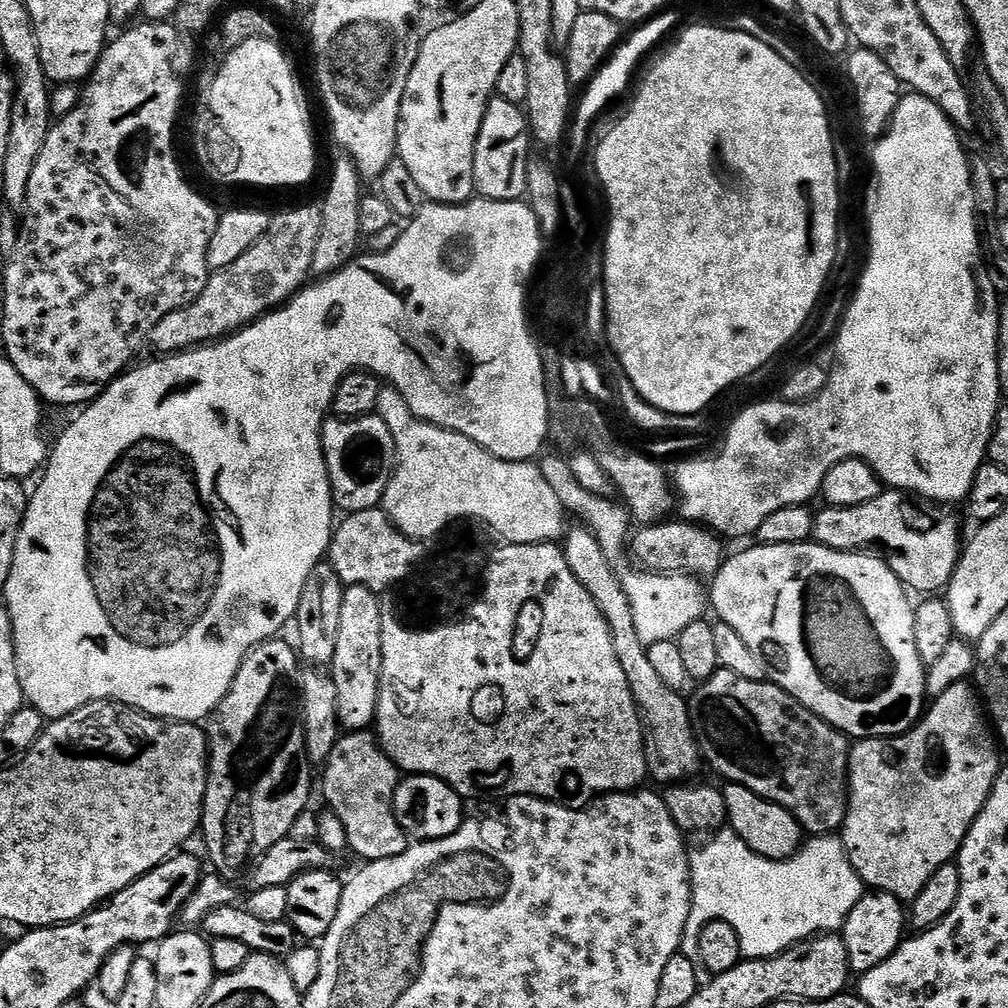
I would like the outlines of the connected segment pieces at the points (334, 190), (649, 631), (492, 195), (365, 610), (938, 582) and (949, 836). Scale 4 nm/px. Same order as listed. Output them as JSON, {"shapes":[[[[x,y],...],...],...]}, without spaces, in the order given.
{"shapes":[[[[343,158],[332,168],[332,181],[328,184],[328,193],[324,204],[319,205],[322,214],[322,230],[318,234],[318,246],[314,246],[314,262],[311,275],[316,278],[331,276],[339,268],[344,268],[356,259],[362,233],[360,231],[359,204],[362,197],[362,177],[351,159]]],[[[640,568],[623,570],[620,582],[633,611],[638,638],[646,646],[657,642],[676,640],[691,622],[701,620],[708,610],[708,594],[697,577],[684,573],[657,573]]],[[[493,95],[486,106],[486,114],[482,114],[482,126],[478,130],[478,142],[474,146],[474,186],[476,192],[485,200],[524,200],[527,190],[527,162],[533,155],[534,141],[528,126],[525,109],[514,102],[506,102],[506,98]]],[[[347,585],[342,594],[342,619],[330,675],[338,690],[338,718],[344,732],[362,732],[376,723],[382,674],[382,601],[366,586]]],[[[895,490],[881,491],[878,498],[862,502],[862,506],[824,506],[821,512],[817,511],[814,515],[812,540],[839,552],[868,550],[871,544],[876,548],[885,548],[888,551],[886,559],[890,570],[894,570],[905,589],[913,593],[936,594],[947,589],[956,563],[960,561],[960,524],[952,516],[935,520],[927,516],[919,506],[915,499]]],[[[968,682],[950,686],[946,694],[935,697],[920,723],[904,735],[858,740],[851,745],[846,789],[848,809],[842,839],[850,866],[854,866],[864,885],[911,902],[922,894],[922,888],[930,882],[930,874],[938,871],[938,866],[957,859],[966,834],[986,806],[1000,773],[1002,761],[996,748],[998,740],[986,719],[981,697]]]]}

